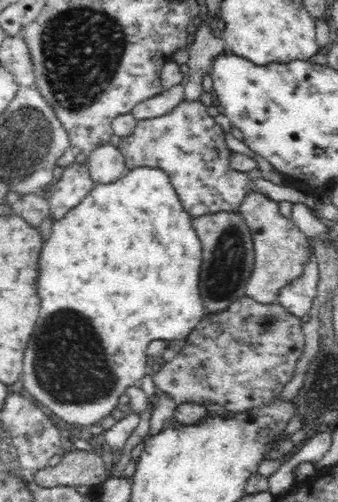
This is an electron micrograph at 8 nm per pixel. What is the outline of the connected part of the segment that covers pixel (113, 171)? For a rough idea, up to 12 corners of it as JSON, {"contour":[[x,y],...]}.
{"contour":[[110,143],[94,148],[86,165],[95,184],[114,183],[127,171]]}

